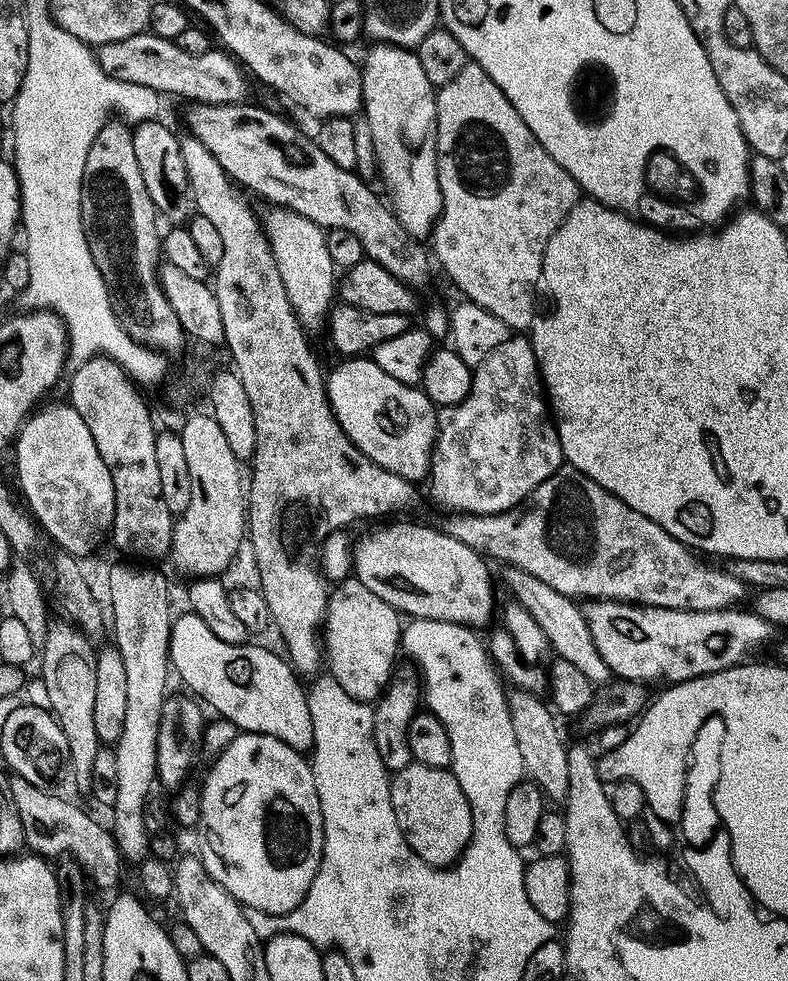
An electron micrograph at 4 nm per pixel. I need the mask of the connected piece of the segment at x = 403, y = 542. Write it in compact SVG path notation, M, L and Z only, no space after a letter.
M388 524L360 541L356 540L352 549L355 579L405 617L454 622L481 630L492 620L492 576L484 565L485 557L458 542L458 538L436 528L427 528L424 524Z

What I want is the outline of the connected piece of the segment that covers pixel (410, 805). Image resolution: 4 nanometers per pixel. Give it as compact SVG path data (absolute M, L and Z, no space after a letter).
M413 716L412 721L408 723L410 754L415 762L392 774L394 787L391 801L398 826L410 850L433 868L446 868L460 859L464 847L470 842L472 807L468 795L462 790L462 786L458 786L458 778L449 770L452 762L446 762L446 746L428 746L430 730L432 722L426 720L426 746L422 746L424 742L422 718Z

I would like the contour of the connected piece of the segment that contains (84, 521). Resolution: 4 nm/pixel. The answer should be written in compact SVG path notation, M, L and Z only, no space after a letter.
M71 403L52 404L49 408L43 408L29 415L15 439L14 462L16 458L16 476L20 479L21 488L19 491L22 496L24 491L23 499L49 541L69 556L83 558L90 555L103 540L109 539L116 514L115 478L110 474L94 442L94 434L90 434L90 426L86 426L82 414L78 414Z

